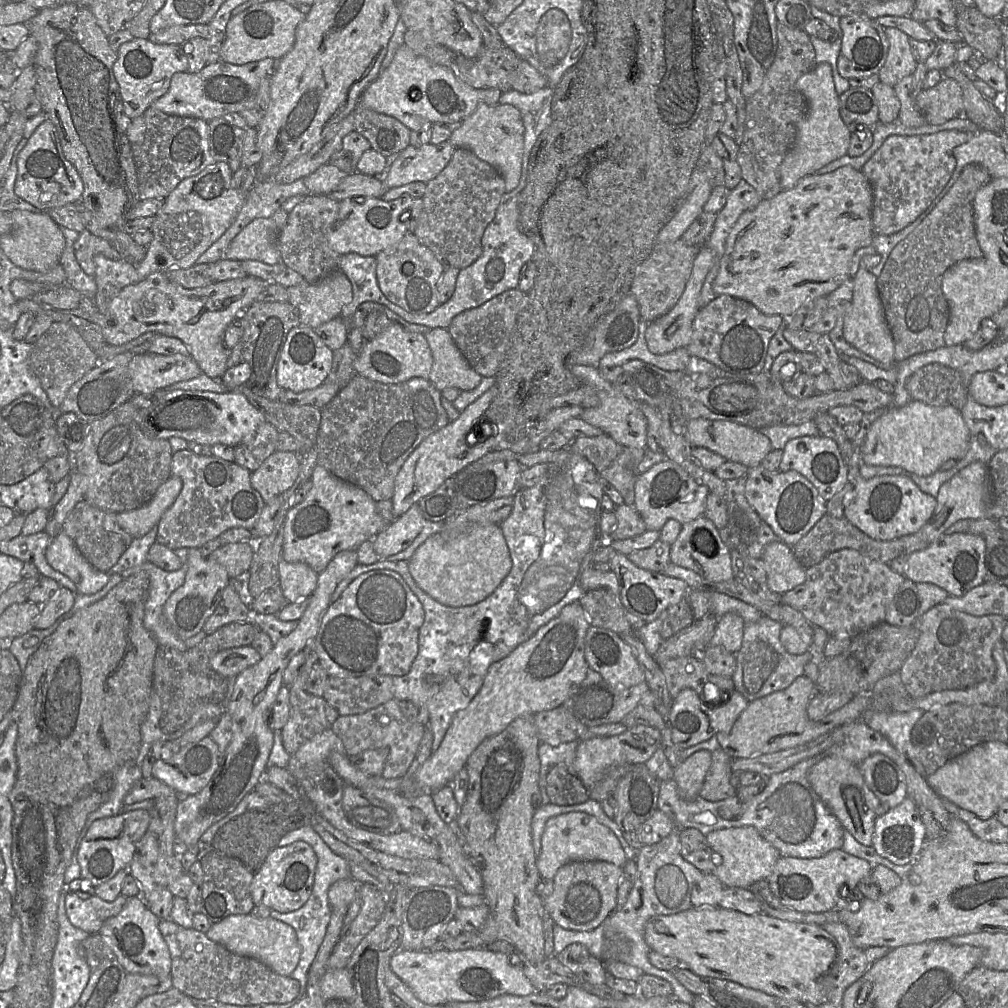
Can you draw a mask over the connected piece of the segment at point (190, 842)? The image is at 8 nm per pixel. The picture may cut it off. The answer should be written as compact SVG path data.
M357 549L337 553L327 568L319 574L310 604L299 619L297 627L289 635L279 639L274 648L258 663L237 675L229 703L226 705L223 701L222 704L223 711L230 714L233 723L233 735L225 752L225 760L220 762L217 771L200 792L181 797L178 803L174 823L175 834L188 848L198 843L212 824L234 811L245 795L261 781L274 741L274 731L268 724L270 709L283 686L284 670L293 656L316 638L322 619L331 604L332 594L358 563Z

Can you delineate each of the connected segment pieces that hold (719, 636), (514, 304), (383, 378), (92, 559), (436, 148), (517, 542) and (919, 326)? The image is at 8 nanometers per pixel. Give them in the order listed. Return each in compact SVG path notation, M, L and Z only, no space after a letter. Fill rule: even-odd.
M723 614L717 620L709 646L721 646L736 654L742 646L744 626L744 620L738 614Z
M518 288L507 290L478 307L457 314L447 328L469 365L482 377L495 377L508 348L525 296L526 293Z
M390 324L375 338L368 340L354 360L355 374L384 384L398 384L412 378L428 379L433 358L425 335Z
M80 500L68 514L61 529L75 544L87 562L96 570L109 572L129 547L132 536L116 521L116 513L104 511Z
M449 141L420 147L408 145L384 173L374 177L382 181L386 190L411 182L427 183L446 167L454 150Z
M563 452L549 465L541 479L529 488L521 488L513 497L511 514L499 526L509 548L512 568L501 584L483 601L463 607L445 606L415 582L407 560L383 560L383 569L399 573L424 609L424 623L418 637L418 654L409 672L393 677L394 697L424 704L429 712L428 725L433 734L432 753L440 746L453 716L465 709L479 692L491 664L508 656L517 646L531 638L537 630L557 617L568 604L578 602L585 593L580 586L583 571L592 565L597 549L607 543L601 532L601 499L603 479L583 456Z
M981 165L965 166L957 181L935 208L908 237L894 247L877 278L884 317L894 341L896 363L913 355L935 351L945 346L944 334L949 323L949 305L942 291L943 275L947 269L960 261L983 256L976 239L974 199L977 191L991 180L992 177Z

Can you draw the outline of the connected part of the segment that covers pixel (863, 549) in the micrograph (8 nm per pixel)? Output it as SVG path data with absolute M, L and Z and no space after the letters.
M827 513L792 546L795 557L804 568L818 564L829 554L842 549L856 550L872 560L885 564L889 564L894 558L905 555L903 537L888 541L876 540L864 534L846 518L835 518Z

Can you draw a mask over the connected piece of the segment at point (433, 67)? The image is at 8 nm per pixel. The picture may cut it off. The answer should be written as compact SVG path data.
M406 44L396 51L391 64L382 69L379 76L363 91L358 105L396 118L409 130L421 129L424 125L438 122L462 122L471 115L479 105L495 105L499 103L501 91L498 89L473 88L460 79L447 67L435 64L423 56L417 55Z

